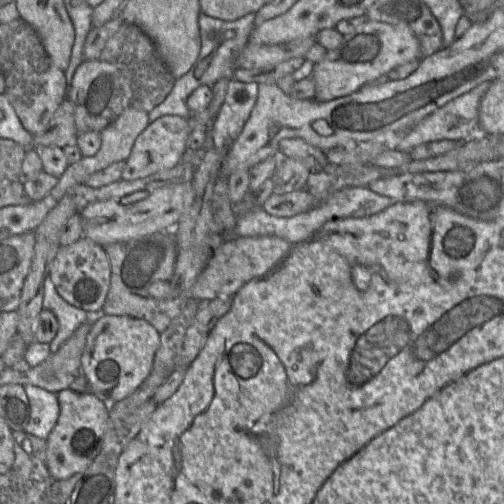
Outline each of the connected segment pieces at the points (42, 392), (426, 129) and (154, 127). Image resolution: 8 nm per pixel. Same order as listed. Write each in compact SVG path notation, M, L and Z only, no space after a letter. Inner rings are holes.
M31 384L24 388L31 406L31 416L25 431L47 439L60 415L57 393Z
M483 82L479 84L472 90L449 101L443 107L427 115L408 132L395 149L402 152L410 152L414 147L421 144L442 140L468 142L485 135L483 134L479 121L479 106L490 83L491 82Z
M176 115L162 116L148 124L134 142L131 153L125 161L121 180L133 181L146 178L176 166L187 149L190 132L188 119Z

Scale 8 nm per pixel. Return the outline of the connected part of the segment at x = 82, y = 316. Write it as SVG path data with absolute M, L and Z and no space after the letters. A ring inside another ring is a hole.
M50 277L44 281L43 308L51 310L57 317L59 329L50 342L51 353L55 353L84 322L90 320L90 313L69 304L57 292Z

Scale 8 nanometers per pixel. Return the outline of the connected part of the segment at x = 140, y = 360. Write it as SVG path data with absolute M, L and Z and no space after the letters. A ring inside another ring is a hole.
M104 314L92 323L87 335L86 346L81 359L82 374L89 382L91 392L108 403L116 403L132 394L152 371L156 351L160 346L160 332L149 322L131 316Z

